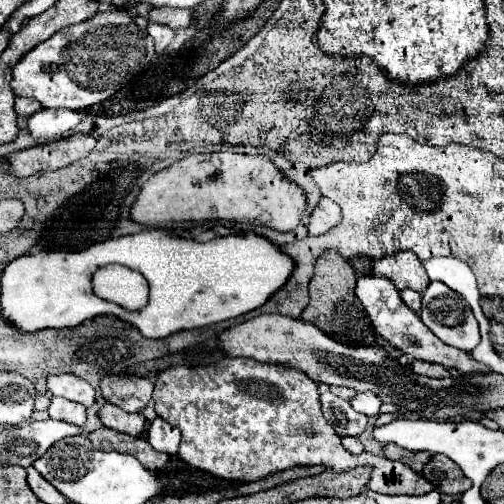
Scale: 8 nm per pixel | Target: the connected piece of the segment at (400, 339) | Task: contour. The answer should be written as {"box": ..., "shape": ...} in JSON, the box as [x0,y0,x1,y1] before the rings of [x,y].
{"box":[355,274,491,374],"shape":[[[357,274],[357,286],[355,286],[355,296],[359,298],[359,302],[363,304],[365,312],[371,318],[373,328],[377,330],[377,334],[381,334],[391,346],[397,346],[401,352],[409,354],[411,358],[419,358],[425,362],[433,362],[433,364],[441,364],[445,368],[455,368],[463,374],[471,374],[471,372],[489,372],[491,368],[485,368],[481,362],[473,360],[467,352],[461,352],[453,346],[441,344],[441,340],[437,340],[437,336],[433,336],[433,332],[429,332],[429,328],[425,328],[425,324],[421,324],[421,318],[403,304],[397,288],[393,288],[391,280],[385,278],[377,278],[371,274]]]}

